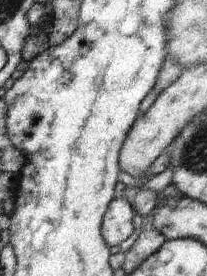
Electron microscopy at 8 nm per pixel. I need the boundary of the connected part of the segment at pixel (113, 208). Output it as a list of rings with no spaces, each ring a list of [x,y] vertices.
[[[121,197],[111,199],[103,213],[100,231],[108,247],[123,242],[136,227],[139,216],[133,212],[129,201]]]

